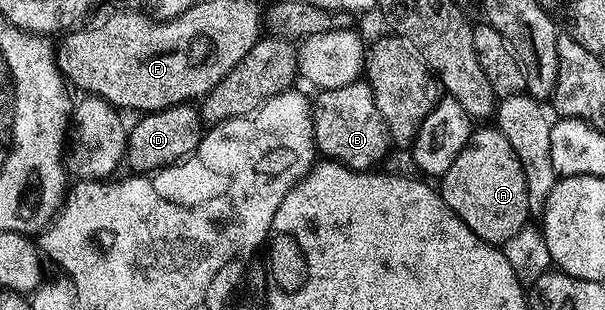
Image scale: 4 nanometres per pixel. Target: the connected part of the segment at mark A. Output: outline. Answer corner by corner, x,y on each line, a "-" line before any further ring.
496,127
477,128
468,141
468,146
461,151
458,159
450,166
438,181
440,197
478,235
483,241
489,241
497,247
516,235
529,224
528,192
522,163
514,155
514,147

